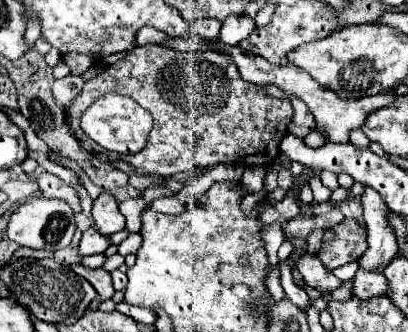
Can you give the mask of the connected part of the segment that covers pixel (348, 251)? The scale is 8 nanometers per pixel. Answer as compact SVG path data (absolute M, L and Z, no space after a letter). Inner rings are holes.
M345 219L337 227L333 227L333 231L337 233L337 237L329 245L323 245L317 255L329 269L357 261L357 257L365 253L365 229L361 229L357 221Z

